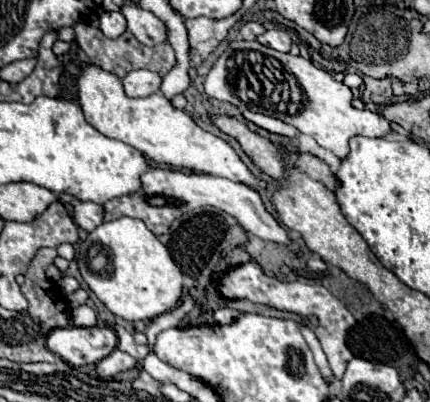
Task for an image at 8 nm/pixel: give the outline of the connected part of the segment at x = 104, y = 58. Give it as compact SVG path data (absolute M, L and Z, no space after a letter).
M77 23L75 35L77 35L79 47L87 53L91 63L99 65L101 69L105 69L109 73L115 73L117 77L125 77L129 71L135 71L135 69L149 69L149 71L155 71L159 75L165 75L175 65L175 55L173 55L173 49L169 43L147 47L147 45L141 45L129 31L125 31L117 39L107 39L99 27L93 27L87 23Z

